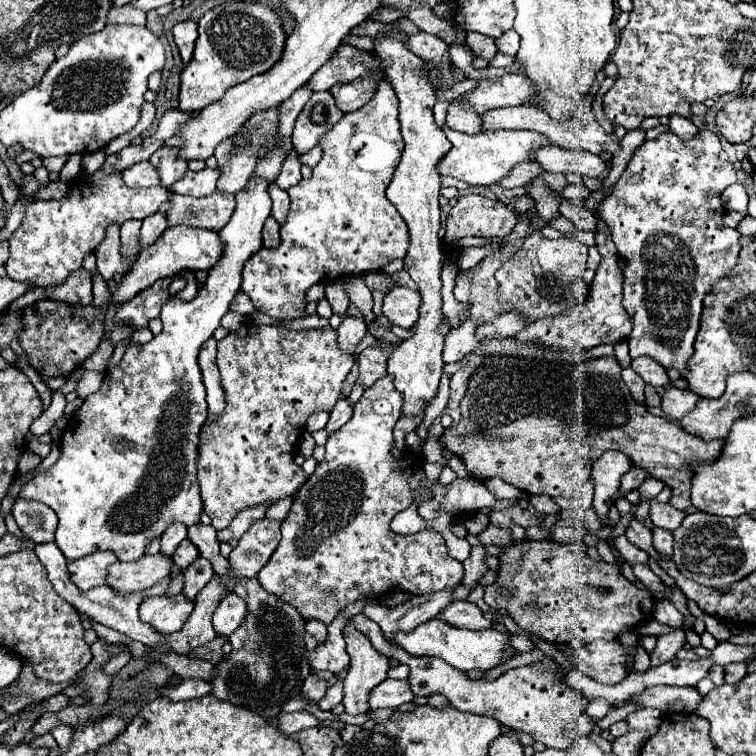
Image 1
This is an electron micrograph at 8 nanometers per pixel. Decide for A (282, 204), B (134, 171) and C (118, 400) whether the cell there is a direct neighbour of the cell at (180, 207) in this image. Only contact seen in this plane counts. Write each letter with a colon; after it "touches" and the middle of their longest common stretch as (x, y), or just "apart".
A: apart
B: apart
C: touches (230, 215)

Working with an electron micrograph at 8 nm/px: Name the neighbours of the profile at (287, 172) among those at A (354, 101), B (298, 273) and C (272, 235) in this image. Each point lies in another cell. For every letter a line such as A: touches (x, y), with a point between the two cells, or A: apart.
A: apart
B: touches (295, 185)
C: apart

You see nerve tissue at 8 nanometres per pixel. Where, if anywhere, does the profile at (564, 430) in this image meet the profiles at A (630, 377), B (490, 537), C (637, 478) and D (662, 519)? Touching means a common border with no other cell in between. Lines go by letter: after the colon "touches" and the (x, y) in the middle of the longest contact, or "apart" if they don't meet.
A: touches (629, 388)
B: apart
C: touches (644, 468)
D: touches (675, 507)

